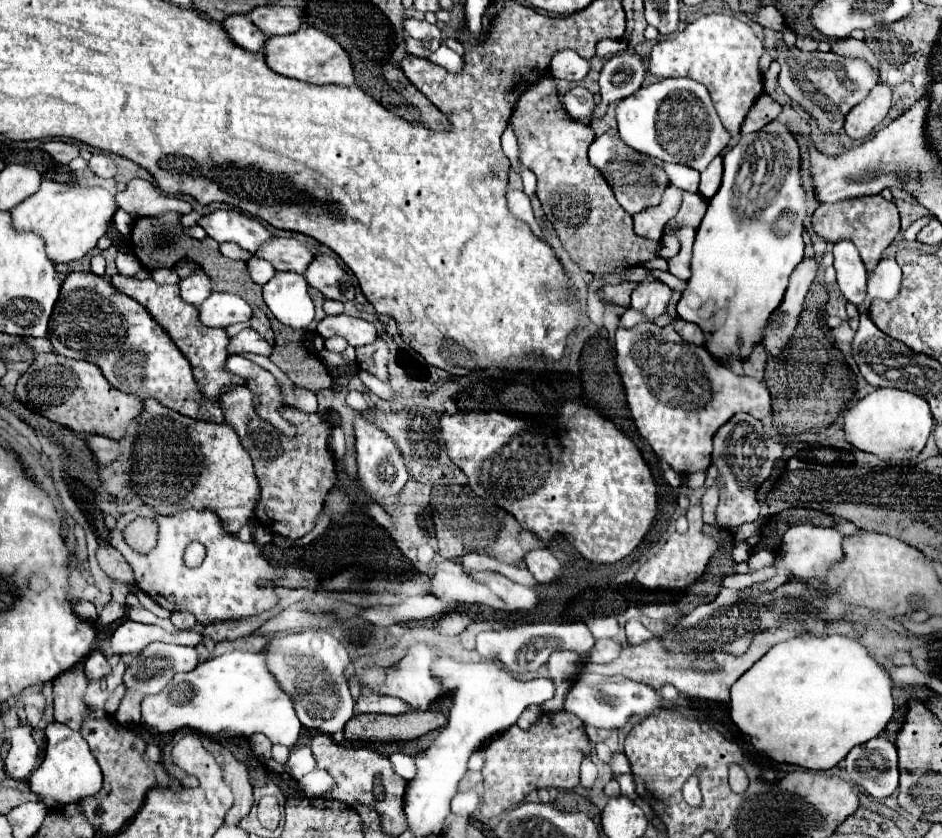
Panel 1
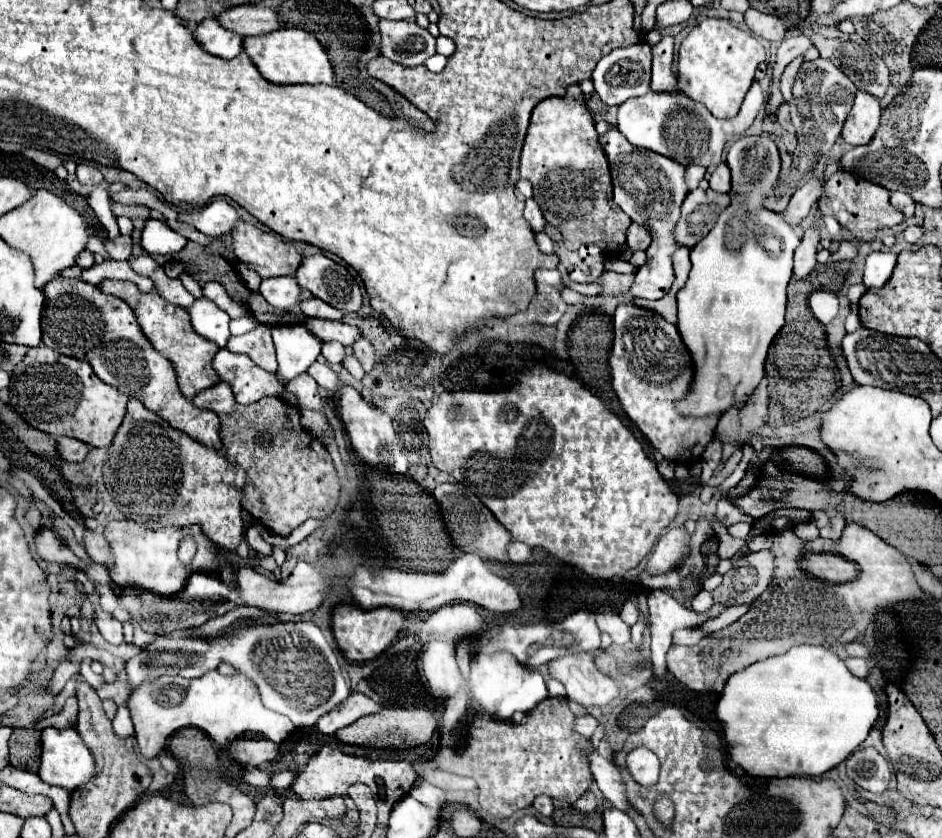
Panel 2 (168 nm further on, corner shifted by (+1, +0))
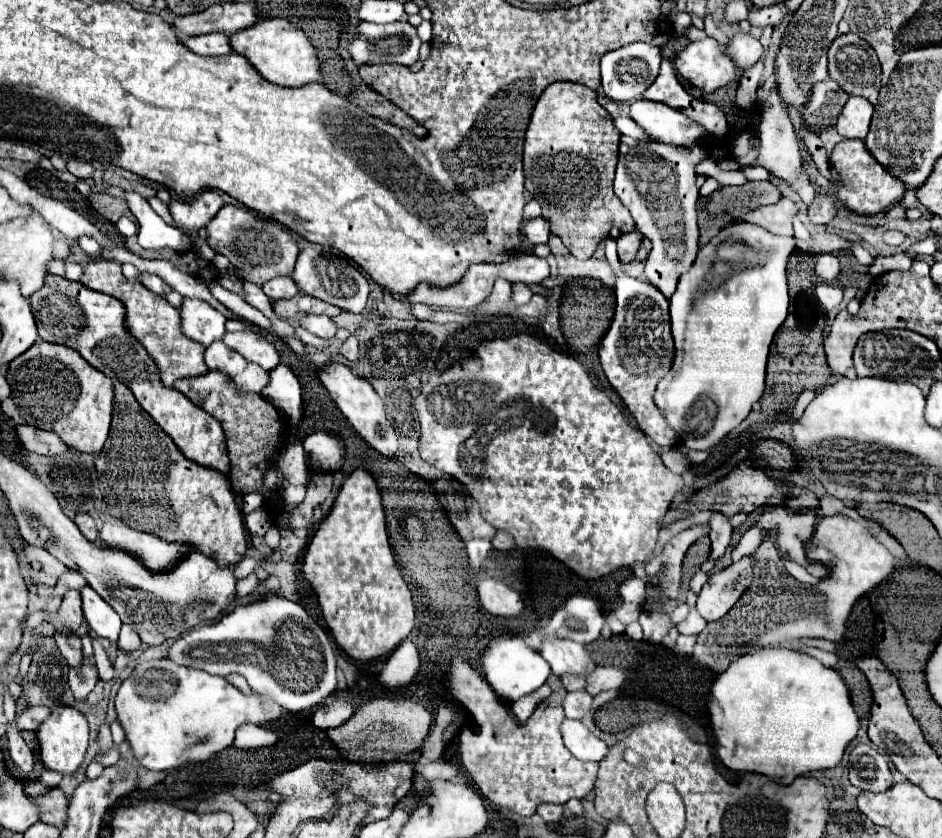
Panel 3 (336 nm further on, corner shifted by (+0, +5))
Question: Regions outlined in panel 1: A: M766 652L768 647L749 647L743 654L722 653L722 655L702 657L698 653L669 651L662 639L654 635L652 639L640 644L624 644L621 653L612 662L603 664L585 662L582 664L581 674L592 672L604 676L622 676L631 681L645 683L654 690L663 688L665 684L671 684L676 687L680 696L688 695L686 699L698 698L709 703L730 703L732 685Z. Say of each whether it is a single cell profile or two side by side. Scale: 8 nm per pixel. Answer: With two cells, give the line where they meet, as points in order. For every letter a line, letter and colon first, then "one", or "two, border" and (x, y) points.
A: one

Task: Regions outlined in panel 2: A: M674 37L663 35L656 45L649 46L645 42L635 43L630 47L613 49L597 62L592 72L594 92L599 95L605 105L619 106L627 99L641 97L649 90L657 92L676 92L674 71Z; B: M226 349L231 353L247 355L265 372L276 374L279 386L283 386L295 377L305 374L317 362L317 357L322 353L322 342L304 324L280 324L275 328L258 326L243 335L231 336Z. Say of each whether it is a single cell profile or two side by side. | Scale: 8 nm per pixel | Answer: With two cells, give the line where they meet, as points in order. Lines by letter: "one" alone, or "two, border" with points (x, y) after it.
A: two, border (652, 46), (651, 68), (650, 89)
B: two, border (272, 328), (271, 340), (277, 361), (276, 373)

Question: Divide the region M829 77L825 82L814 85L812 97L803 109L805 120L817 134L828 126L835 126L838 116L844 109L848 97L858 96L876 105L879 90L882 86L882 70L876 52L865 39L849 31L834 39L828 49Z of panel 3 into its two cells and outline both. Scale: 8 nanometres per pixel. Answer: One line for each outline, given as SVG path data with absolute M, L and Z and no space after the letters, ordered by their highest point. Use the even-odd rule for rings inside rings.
M849 31L834 39L828 49L829 77L848 94L848 97L858 96L876 105L879 90L882 86L882 70L876 52L865 39Z
M832 78L814 85L812 97L803 109L805 120L817 134L828 126L835 126L838 116L848 101L844 92Z

